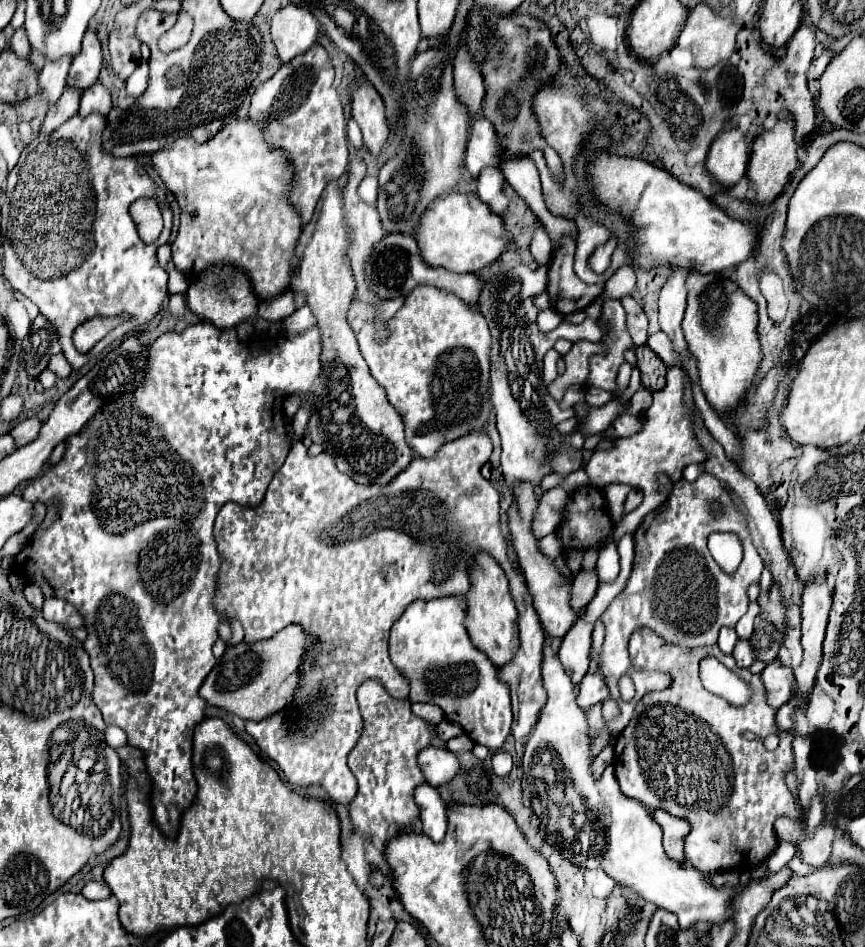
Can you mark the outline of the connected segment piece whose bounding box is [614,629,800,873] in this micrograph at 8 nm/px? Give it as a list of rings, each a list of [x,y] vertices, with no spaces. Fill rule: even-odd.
[[[640,629],[630,639],[630,659],[634,669],[648,670],[662,668],[672,673],[674,685],[664,691],[646,693],[634,709],[634,717],[628,727],[616,739],[616,779],[620,783],[620,791],[626,797],[638,799],[648,809],[660,807],[670,815],[678,815],[688,819],[692,825],[690,835],[686,837],[686,857],[688,865],[694,865],[698,871],[710,869],[734,869],[750,871],[756,863],[768,857],[778,841],[774,835],[774,819],[780,815],[798,819],[800,813],[796,809],[796,801],[784,783],[786,771],[794,767],[792,757],[792,735],[788,731],[778,731],[774,723],[774,715],[766,715],[764,707],[764,685],[760,675],[750,673],[748,669],[740,669],[734,663],[732,655],[724,655],[716,645],[700,647],[698,651],[682,651],[677,645],[672,645],[652,635],[650,629]],[[706,655],[718,657],[724,665],[728,665],[740,679],[744,679],[752,687],[752,701],[748,705],[736,707],[726,699],[712,695],[706,691],[698,677],[698,663]],[[746,731],[756,733],[760,739],[746,739]],[[770,733],[780,735],[780,745],[776,751],[768,751],[764,747],[764,737]]]

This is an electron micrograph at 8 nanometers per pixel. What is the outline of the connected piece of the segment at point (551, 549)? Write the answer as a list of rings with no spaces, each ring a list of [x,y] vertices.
[[[550,533],[550,535],[542,537],[540,543],[538,543],[538,549],[540,549],[540,553],[544,553],[546,557],[556,559],[556,557],[562,553],[562,545],[560,545],[558,535],[556,535],[556,533]]]

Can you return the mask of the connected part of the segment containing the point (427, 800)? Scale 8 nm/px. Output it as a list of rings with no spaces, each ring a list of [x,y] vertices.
[[[420,783],[414,789],[414,801],[420,809],[420,821],[422,821],[424,833],[432,837],[436,843],[442,841],[446,835],[448,819],[446,819],[446,805],[440,793],[428,783]]]

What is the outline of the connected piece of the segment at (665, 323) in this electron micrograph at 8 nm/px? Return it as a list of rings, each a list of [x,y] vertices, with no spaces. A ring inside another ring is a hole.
[[[674,267],[672,277],[660,291],[660,327],[672,341],[674,351],[678,355],[688,355],[688,345],[682,333],[682,317],[686,309],[686,277],[690,271]]]

